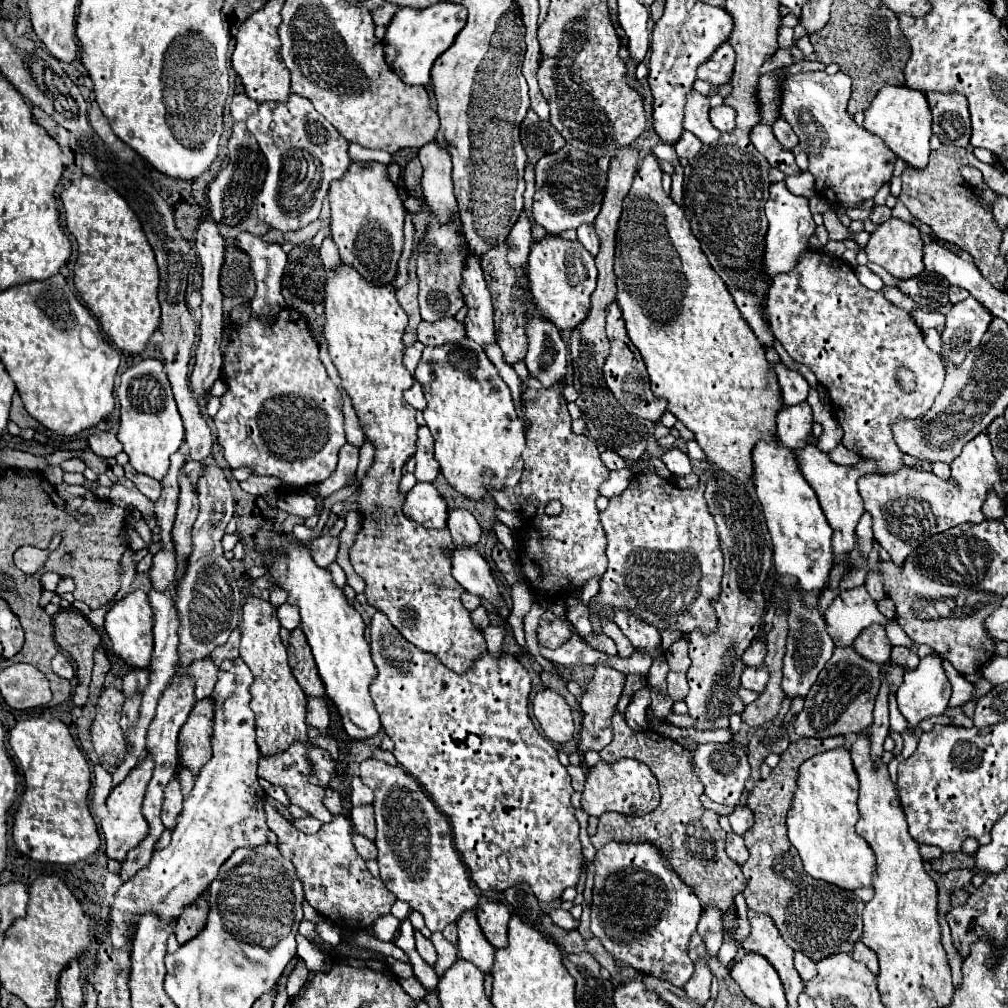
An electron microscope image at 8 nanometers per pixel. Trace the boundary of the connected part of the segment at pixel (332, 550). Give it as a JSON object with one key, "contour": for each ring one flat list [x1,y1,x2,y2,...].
{"contour":[[326,533,326,535,322,535,320,539,316,539,316,541,310,543,314,561,316,561,320,567,328,567,332,561,336,561,338,547,340,547,340,539,338,539,336,535,332,535,332,533]]}

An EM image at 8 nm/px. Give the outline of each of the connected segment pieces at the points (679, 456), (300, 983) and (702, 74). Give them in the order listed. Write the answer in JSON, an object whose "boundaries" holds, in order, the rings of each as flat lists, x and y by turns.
{"boundaries":[[[676,447,670,449,670,451,666,451,666,453,662,455,662,461,664,461,664,465,672,471,672,475,676,475,676,477,686,477,686,475,692,473,690,457,688,457,684,451,676,449]],[[300,959,298,961,298,965,296,965,296,969,290,973,290,977,288,977,288,995,290,997,296,997,298,995,298,991,304,987,304,983,308,981,308,975,310,975,310,971,306,969,306,963]],[[724,43,704,65,698,67,698,79,708,81,712,85,728,83,730,75,734,73,734,59,734,49,730,47,730,43]]]}

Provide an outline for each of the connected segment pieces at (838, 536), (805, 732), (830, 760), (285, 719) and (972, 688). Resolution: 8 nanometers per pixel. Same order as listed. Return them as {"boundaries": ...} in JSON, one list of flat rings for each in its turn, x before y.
{"boundaries":[[[808,443,806,447,802,447,802,451,794,451,794,457,796,457,796,463,798,463,804,479,816,491,820,507,822,507,830,527,834,529,834,537,832,537,834,539,834,543,832,543,834,545,834,555,836,555,834,563,838,563,838,561,842,561,844,553,852,551,852,547,856,543,854,529,856,529,856,523,858,523,860,515,864,513,862,497,858,495,856,481,864,474,876,473,878,467,870,459,861,459,860,463,854,467,836,465,826,451,820,451,816,447,816,443]],[[836,647,834,655,818,675,804,709,794,721,794,731,800,737,834,737,846,733,862,733,872,723,874,699,880,689,880,667,860,657,852,647]],[[832,749,824,751,820,755,810,757,808,761,802,763,800,767,800,777,798,777,798,789,792,801,792,807,788,811,788,837,792,845,798,849,804,871,812,875,814,879,822,879,830,885,836,885,846,891,856,891,860,887,870,887,876,871,876,855,872,847,856,833,856,821,860,819,856,801,858,801,858,775,852,767,852,759,848,749]],[[248,595,242,607,242,639,240,639,240,657,246,661,250,671,254,673,254,683,250,685,250,707,256,715,256,739,260,751,264,755,276,755,284,751,294,739,302,739,310,743,306,733,306,695,298,681,294,679,286,647,280,639,280,621,276,615,276,607,260,597]],[[944,661,944,671,948,675,948,681,954,687,950,707,962,707,964,703,968,703,968,701,972,701,976,697,976,685,966,681,956,669,952,669,952,665,948,661]]]}

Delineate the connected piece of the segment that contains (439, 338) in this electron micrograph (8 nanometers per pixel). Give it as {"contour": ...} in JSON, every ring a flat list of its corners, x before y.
{"contour":[[456,317,450,319,440,319,434,323,422,321,418,325,418,341,424,345,442,345,448,341,460,341,466,335,464,323,456,321]]}

